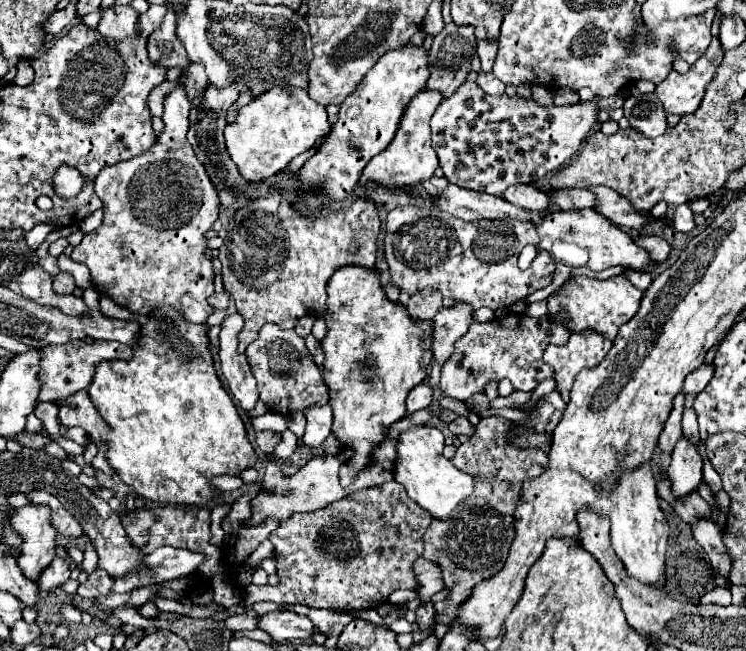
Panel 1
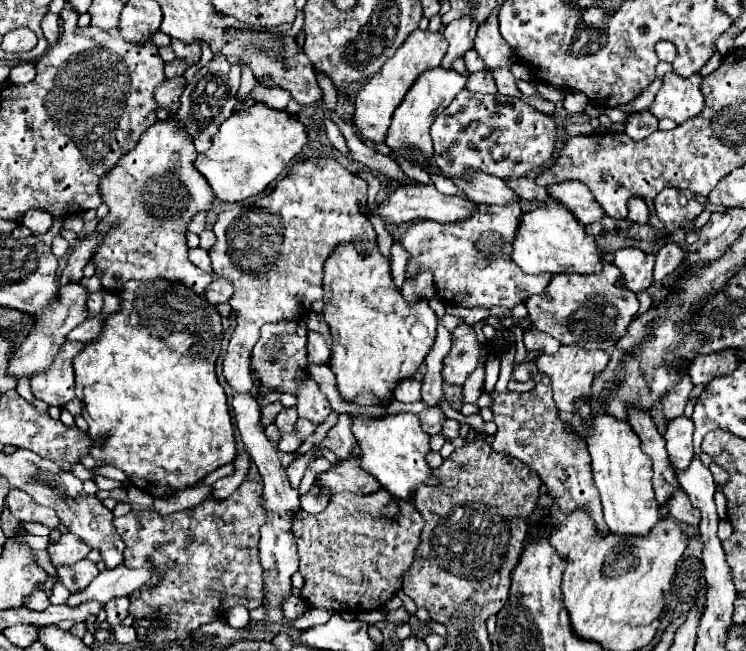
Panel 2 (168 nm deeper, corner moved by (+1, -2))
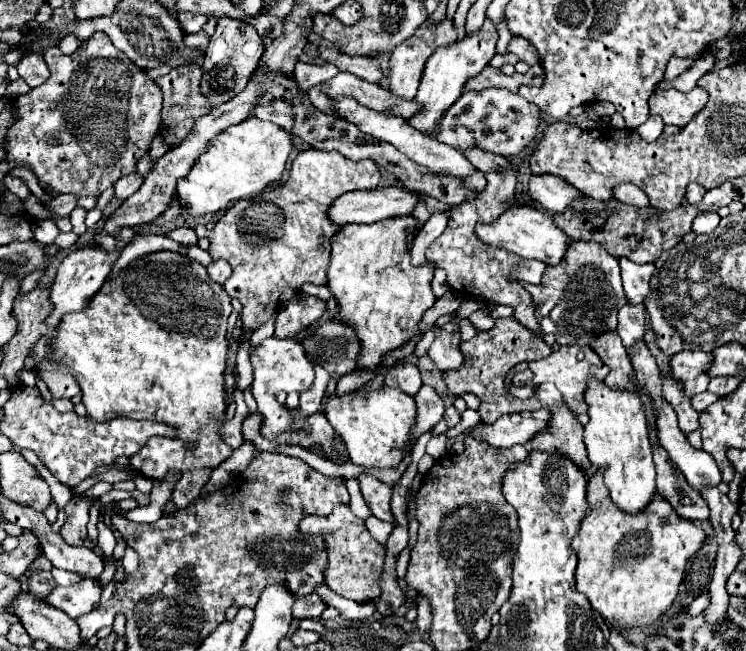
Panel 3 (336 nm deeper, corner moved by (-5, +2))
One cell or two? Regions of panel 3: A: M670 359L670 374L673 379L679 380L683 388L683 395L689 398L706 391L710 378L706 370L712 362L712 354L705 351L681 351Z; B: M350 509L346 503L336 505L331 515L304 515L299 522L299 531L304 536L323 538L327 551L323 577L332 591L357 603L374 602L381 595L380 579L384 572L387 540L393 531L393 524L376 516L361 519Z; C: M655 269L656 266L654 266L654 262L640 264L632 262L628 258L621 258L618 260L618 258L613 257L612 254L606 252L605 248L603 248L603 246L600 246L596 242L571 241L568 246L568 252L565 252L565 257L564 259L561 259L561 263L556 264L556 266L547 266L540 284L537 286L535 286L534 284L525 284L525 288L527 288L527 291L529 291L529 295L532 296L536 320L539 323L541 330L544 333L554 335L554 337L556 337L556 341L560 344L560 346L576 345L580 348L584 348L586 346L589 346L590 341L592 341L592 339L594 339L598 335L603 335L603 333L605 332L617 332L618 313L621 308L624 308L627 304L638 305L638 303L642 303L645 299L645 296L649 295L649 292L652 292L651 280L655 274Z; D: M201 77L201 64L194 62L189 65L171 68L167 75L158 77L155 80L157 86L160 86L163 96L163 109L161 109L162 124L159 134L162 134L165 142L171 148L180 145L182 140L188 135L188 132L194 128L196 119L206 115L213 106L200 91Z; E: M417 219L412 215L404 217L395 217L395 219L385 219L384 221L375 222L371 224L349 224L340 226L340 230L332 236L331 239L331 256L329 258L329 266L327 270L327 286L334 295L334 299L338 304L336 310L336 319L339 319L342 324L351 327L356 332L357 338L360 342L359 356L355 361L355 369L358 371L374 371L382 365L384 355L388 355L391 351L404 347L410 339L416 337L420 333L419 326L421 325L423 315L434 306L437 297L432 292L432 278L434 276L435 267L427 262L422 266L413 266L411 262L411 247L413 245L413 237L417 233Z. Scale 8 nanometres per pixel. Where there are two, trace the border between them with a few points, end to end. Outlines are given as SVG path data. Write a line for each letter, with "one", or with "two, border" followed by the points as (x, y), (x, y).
A: one
B: two, border (365, 520), (367, 530), (379, 542), (386, 544)
C: two, border (619, 260), (620, 282), (628, 303)
D: one
E: one

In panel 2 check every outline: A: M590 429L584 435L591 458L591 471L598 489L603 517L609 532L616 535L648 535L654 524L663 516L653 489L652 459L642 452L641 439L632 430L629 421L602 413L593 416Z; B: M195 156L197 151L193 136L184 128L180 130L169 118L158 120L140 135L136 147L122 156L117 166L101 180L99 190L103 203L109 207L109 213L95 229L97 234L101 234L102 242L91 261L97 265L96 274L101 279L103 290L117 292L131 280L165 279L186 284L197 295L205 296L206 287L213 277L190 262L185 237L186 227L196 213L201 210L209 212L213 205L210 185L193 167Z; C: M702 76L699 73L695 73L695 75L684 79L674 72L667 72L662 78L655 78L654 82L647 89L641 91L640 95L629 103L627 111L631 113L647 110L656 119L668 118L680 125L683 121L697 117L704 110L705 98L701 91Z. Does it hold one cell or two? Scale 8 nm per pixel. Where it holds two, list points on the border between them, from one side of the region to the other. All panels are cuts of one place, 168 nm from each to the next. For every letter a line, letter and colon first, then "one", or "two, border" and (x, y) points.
A: one
B: one
C: two, border (662, 78), (661, 85), (647, 109)

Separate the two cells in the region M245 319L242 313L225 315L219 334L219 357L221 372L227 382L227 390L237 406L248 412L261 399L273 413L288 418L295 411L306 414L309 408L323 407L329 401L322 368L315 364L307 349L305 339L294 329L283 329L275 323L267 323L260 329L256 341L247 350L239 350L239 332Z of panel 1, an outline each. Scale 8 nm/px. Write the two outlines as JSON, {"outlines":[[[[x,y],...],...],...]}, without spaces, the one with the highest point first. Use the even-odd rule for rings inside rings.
{"outlines":[[[[242,313],[225,315],[221,321],[219,334],[219,357],[221,372],[227,382],[227,390],[237,406],[248,412],[254,409],[260,399],[253,377],[249,358],[239,350],[239,332],[243,329],[245,319]]],[[[275,323],[263,325],[256,341],[248,345],[245,354],[256,379],[259,397],[269,411],[288,418],[295,411],[306,414],[309,408],[328,404],[328,390],[323,380],[322,368],[315,364],[305,339],[297,335],[294,329],[283,329]]]]}

